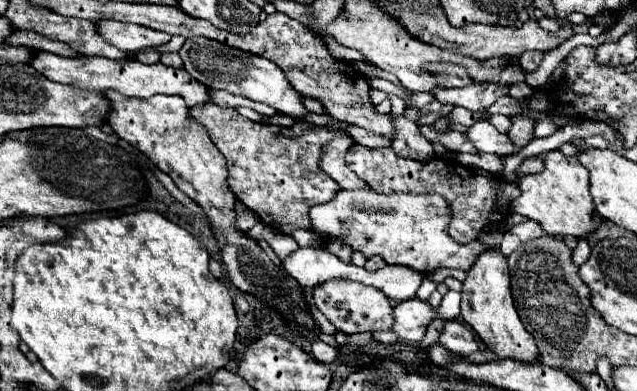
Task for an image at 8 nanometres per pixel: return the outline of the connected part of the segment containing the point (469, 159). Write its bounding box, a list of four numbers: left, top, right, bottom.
[455,152,503,174]

